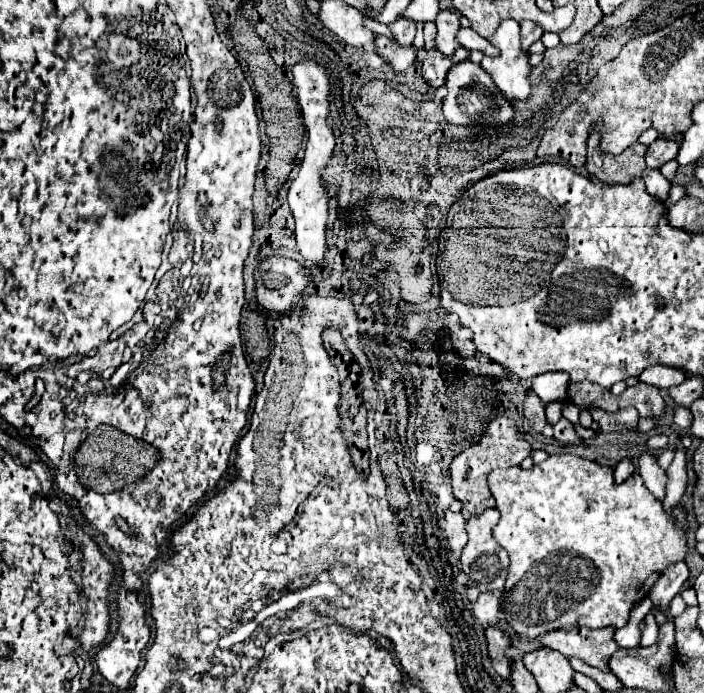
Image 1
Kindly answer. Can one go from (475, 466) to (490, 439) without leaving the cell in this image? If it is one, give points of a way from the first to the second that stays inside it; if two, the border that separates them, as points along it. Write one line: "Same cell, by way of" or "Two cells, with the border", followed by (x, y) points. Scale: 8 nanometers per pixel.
Same cell, by way of (474, 459)

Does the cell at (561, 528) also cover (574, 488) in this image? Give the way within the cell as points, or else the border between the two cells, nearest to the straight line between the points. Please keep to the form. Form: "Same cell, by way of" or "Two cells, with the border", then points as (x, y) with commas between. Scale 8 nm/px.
Same cell, by way of (573, 509)

